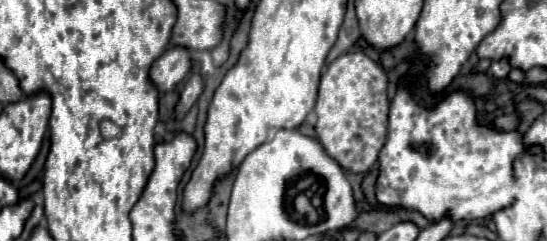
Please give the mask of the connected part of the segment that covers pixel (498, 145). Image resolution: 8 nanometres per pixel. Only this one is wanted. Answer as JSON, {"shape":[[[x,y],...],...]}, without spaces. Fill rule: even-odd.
{"shape":[[[399,89],[393,103],[391,103],[391,111],[389,111],[389,135],[387,135],[387,143],[385,147],[381,149],[379,153],[379,167],[381,167],[381,173],[379,173],[379,179],[377,179],[377,201],[387,205],[387,207],[405,207],[405,209],[415,209],[419,213],[423,213],[429,221],[437,221],[439,217],[443,215],[449,215],[453,221],[459,221],[459,219],[483,219],[487,215],[493,215],[495,211],[503,209],[503,207],[509,207],[513,203],[513,161],[523,155],[523,143],[521,143],[521,135],[517,131],[509,131],[509,133],[497,133],[493,131],[491,127],[477,127],[477,119],[475,119],[475,105],[473,105],[473,99],[463,93],[463,91],[455,91],[447,97],[443,97],[433,109],[425,109],[425,107],[419,107],[409,89]]]}

